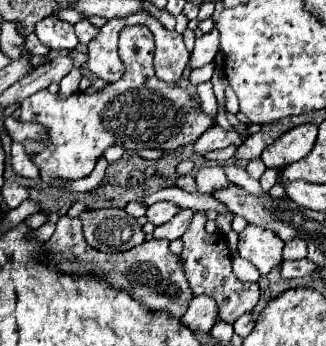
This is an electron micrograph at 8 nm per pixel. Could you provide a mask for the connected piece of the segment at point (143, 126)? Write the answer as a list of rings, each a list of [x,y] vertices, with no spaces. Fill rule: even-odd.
[[[125,26],[119,34],[119,56],[125,64],[125,76],[93,94],[73,94],[61,100],[49,90],[41,90],[21,102],[21,122],[39,122],[49,128],[51,144],[43,146],[25,140],[25,152],[39,166],[43,182],[51,178],[75,180],[89,176],[109,146],[123,146],[127,150],[159,148],[175,150],[183,144],[195,142],[205,128],[213,126],[213,118],[199,112],[191,96],[179,88],[161,82],[153,72],[155,40],[145,26]]]

